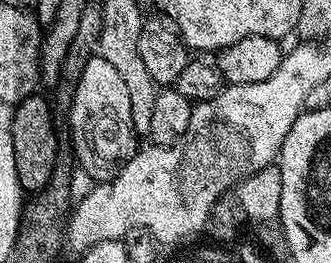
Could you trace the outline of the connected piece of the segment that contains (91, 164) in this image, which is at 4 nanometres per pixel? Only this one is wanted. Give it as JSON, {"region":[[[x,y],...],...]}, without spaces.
{"region":[[[92,56],[89,64],[85,64],[85,72],[81,72],[81,80],[75,86],[69,115],[69,142],[72,142],[74,161],[96,183],[110,182],[137,153],[128,89],[120,73],[100,56]]]}

